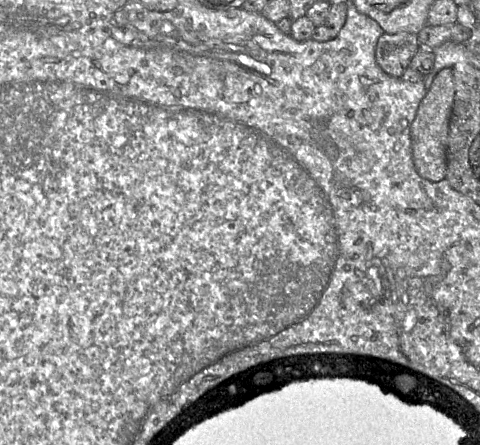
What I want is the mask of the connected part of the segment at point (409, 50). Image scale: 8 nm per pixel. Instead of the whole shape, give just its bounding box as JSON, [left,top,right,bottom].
[376,33,420,79]

